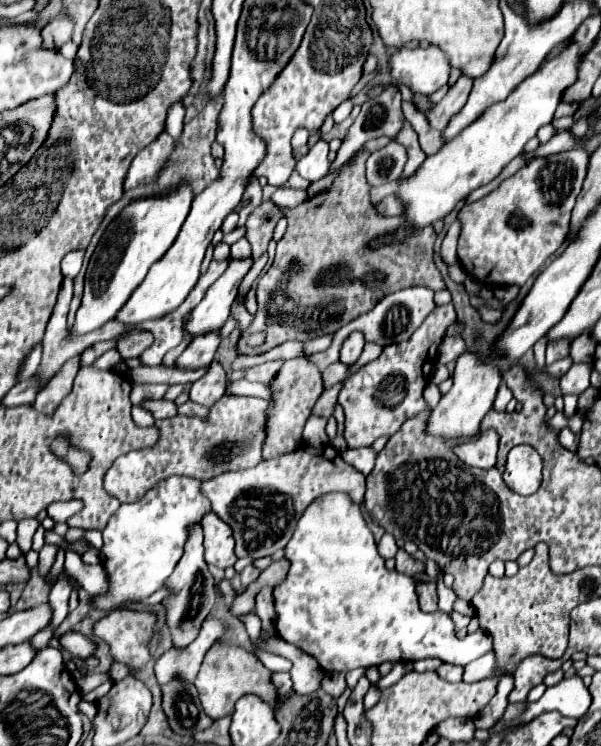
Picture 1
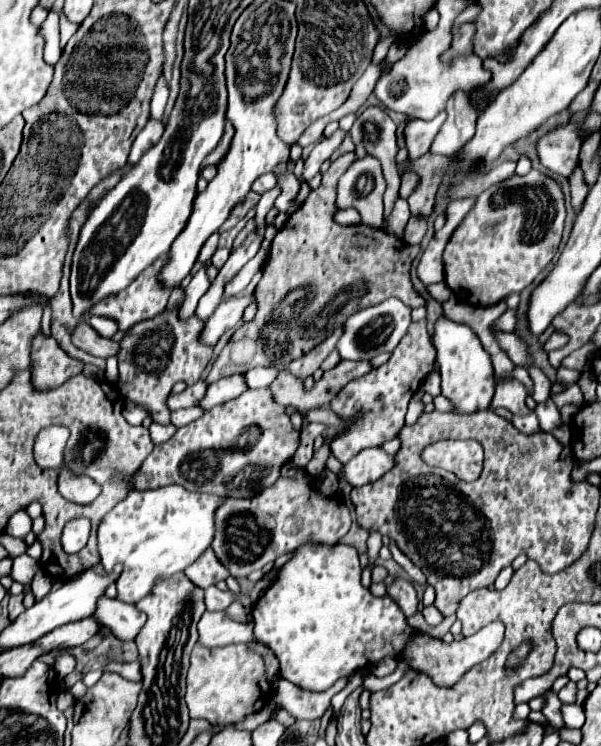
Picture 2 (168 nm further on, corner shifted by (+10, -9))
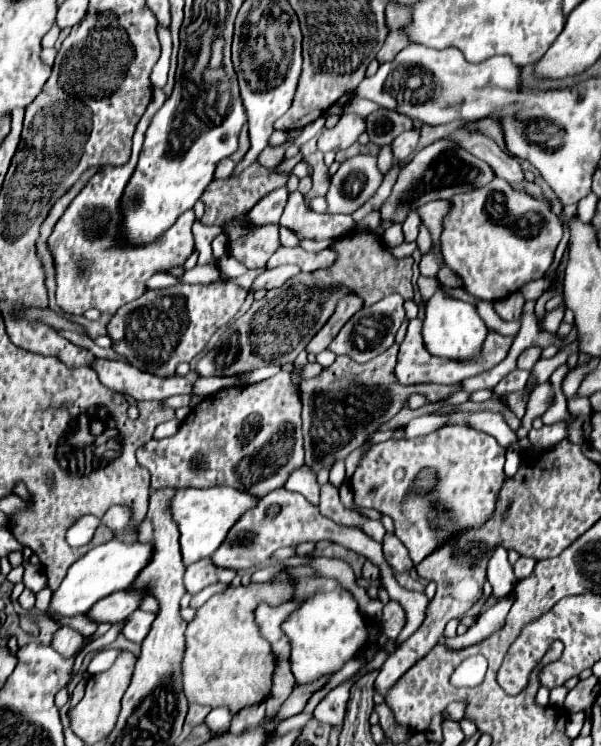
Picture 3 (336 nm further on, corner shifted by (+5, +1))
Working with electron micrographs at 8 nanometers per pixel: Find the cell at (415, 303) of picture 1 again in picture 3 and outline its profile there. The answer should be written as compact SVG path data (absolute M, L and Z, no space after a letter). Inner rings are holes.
M387 295L381 301L377 301L371 307L363 307L357 311L339 331L339 335L331 341L327 347L335 355L349 355L357 363L367 363L371 357L377 357L379 353L387 351L395 343L395 333L405 321L405 311L403 311L403 297L399 295Z

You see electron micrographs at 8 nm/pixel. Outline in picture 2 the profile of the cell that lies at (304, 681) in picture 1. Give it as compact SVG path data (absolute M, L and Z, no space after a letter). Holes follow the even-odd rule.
M278 677L273 683L272 699L288 713L292 713L296 719L320 719L324 711L330 707L330 699L338 691L342 691L346 683L348 683L346 679L340 679L338 683L334 683L334 687L330 687L330 691L312 693L312 691L302 691L300 687L294 687L294 683Z

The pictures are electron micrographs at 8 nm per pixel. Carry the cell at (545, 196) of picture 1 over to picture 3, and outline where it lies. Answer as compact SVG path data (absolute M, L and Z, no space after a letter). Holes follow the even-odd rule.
M493 179L483 189L451 197L449 203L451 209L443 219L441 251L447 267L463 279L465 291L473 297L499 301L549 271L563 237L563 225L551 213L547 201L513 191L503 179Z

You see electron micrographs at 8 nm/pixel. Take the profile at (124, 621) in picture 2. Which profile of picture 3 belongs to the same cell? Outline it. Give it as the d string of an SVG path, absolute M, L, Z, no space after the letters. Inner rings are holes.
M137 609L137 611L131 615L131 619L127 619L127 625L125 625L125 629L123 629L123 635L125 635L129 641L133 641L133 643L141 643L141 641L147 637L153 619L155 619L153 613L145 613L145 611Z

